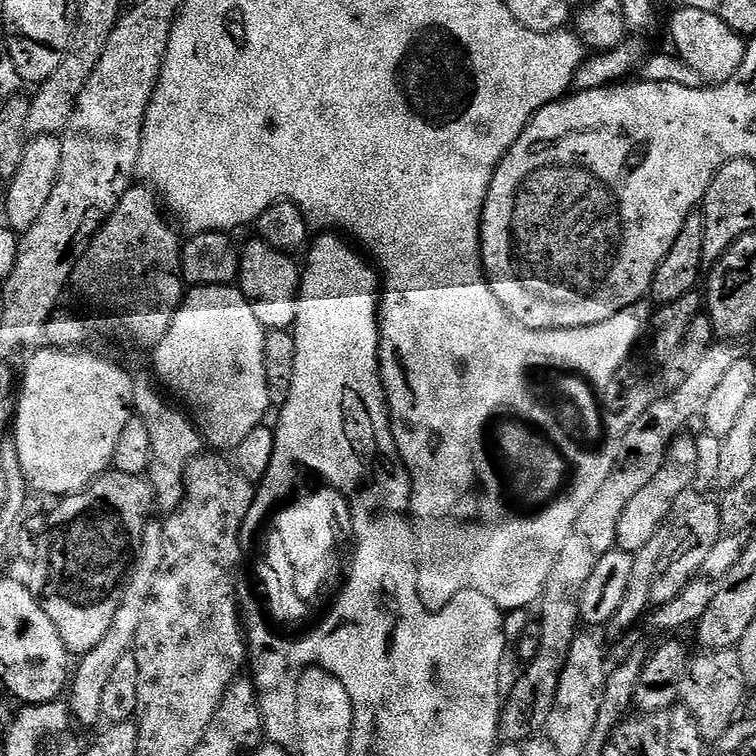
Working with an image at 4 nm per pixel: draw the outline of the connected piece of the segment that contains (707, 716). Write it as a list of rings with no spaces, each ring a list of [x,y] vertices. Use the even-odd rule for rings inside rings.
[[[710,648],[700,650],[693,655],[688,662],[688,679],[680,691],[682,702],[688,707],[694,716],[698,718],[698,726],[702,729],[702,738],[706,742],[715,742],[730,730],[732,723],[737,720],[740,707],[744,704],[744,692],[749,691],[748,683],[742,676],[741,663],[735,648]]]

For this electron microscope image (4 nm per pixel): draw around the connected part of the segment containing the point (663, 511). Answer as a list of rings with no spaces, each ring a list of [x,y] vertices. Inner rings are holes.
[[[681,434],[676,437],[662,462],[662,470],[658,470],[658,474],[654,474],[654,479],[627,504],[626,511],[618,521],[616,548],[619,551],[635,554],[638,550],[642,550],[642,546],[646,546],[646,542],[650,542],[650,538],[654,538],[661,531],[664,519],[672,512],[672,503],[687,488],[691,489],[695,485],[698,474],[698,446],[696,436],[688,435]]]

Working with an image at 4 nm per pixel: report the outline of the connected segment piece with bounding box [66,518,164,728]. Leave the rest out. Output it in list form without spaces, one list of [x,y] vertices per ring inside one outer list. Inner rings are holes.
[[[155,518],[149,519],[144,525],[142,542],[136,553],[134,567],[124,585],[122,602],[114,614],[114,622],[110,622],[110,630],[106,630],[102,642],[94,646],[85,656],[79,657],[77,666],[70,676],[70,691],[66,701],[71,709],[71,719],[84,728],[92,728],[102,720],[102,693],[104,693],[108,679],[112,677],[118,662],[126,658],[128,652],[133,651],[138,626],[142,626],[142,614],[146,614],[146,602],[150,598],[150,590],[158,570],[162,570],[162,546],[164,545],[163,523]]]

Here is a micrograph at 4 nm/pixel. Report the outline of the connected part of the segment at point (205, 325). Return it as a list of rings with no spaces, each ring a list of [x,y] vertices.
[[[239,287],[192,288],[174,314],[170,330],[166,330],[162,342],[158,342],[151,353],[155,379],[177,396],[175,399],[190,413],[201,436],[211,447],[212,444],[216,447],[213,449],[234,450],[246,439],[250,430],[265,423],[264,415],[270,411],[266,390],[266,362],[262,362],[262,350],[266,350],[265,331]]]

